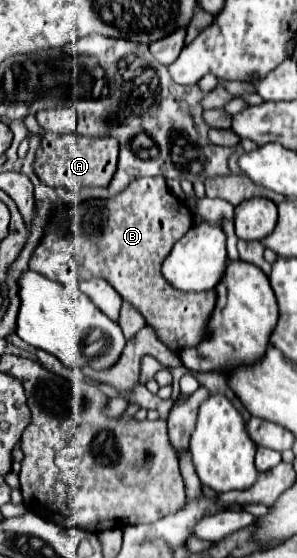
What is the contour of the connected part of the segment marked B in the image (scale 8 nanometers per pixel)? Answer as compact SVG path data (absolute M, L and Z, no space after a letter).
M162 176L140 178L114 200L88 200L76 208L58 208L30 260L30 268L62 286L104 278L146 318L158 340L176 352L184 346L196 346L204 338L208 318L216 306L214 290L180 292L160 272L164 258L190 226L190 208L184 200L170 194Z

